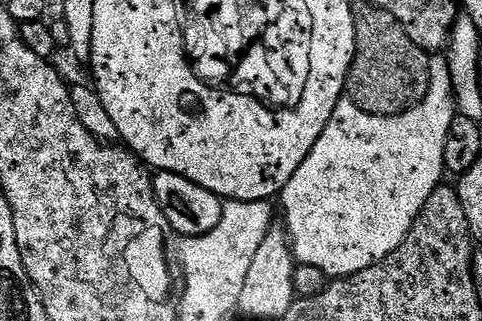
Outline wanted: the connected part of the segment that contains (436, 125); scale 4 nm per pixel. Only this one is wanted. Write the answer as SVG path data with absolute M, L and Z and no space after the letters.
M444 56L432 58L430 88L423 100L404 114L395 114L389 118L383 118L370 112L362 112L362 108L354 105L352 99L347 96L341 98L340 103L334 108L334 116L330 116L330 124L326 124L326 128L322 132L322 136L318 136L314 148L310 148L310 156L306 156L302 160L298 172L294 172L294 176L290 176L290 180L278 195L278 206L280 202L281 208L284 209L282 222L288 231L288 237L292 243L292 255L296 258L297 263L302 266L318 268L329 279L335 280L337 278L349 278L352 274L362 272L366 268L386 260L386 256L390 256L390 252L394 252L394 248L398 248L402 244L402 240L406 240L406 236L412 231L412 225L415 224L422 208L428 203L436 187L441 185L443 178L440 177L446 174L444 154L447 146L447 134L450 132L452 121L455 120L457 115L456 100L452 97L450 68L448 67L448 59Z

